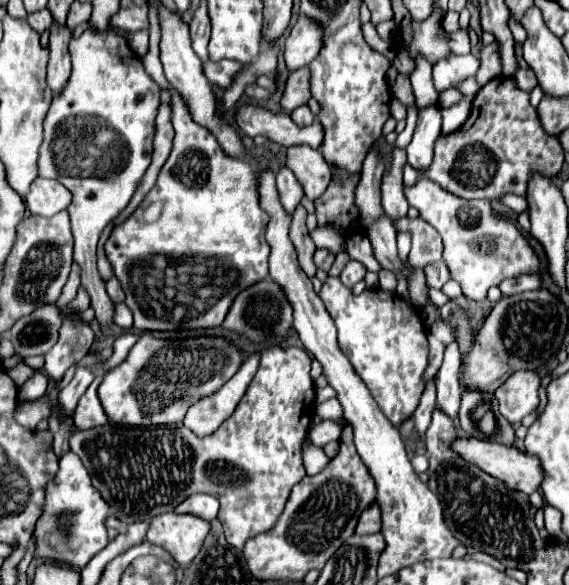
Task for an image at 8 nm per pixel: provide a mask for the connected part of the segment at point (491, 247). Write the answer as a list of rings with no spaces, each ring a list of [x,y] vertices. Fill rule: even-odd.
[[[418,176],[412,186],[404,186],[404,196],[410,206],[420,210],[422,220],[440,232],[444,240],[444,262],[466,298],[484,300],[490,286],[498,286],[506,278],[538,272],[538,256],[528,246],[524,234],[506,218],[494,214],[488,200],[452,196],[424,176]]]

